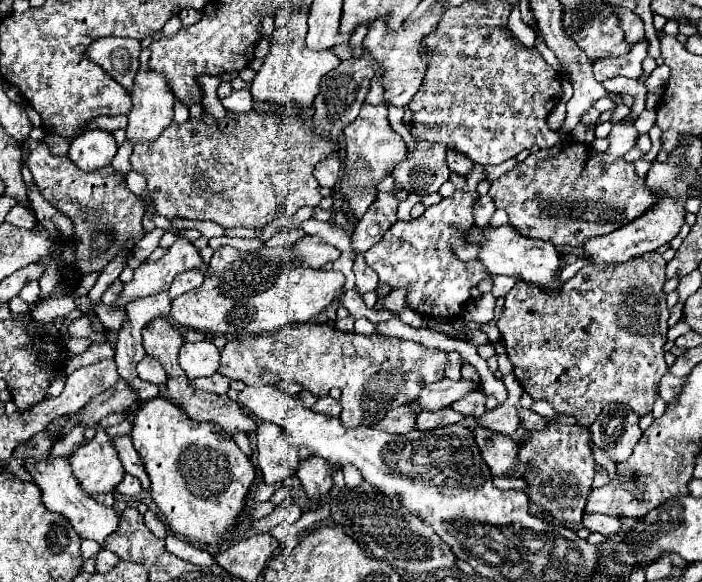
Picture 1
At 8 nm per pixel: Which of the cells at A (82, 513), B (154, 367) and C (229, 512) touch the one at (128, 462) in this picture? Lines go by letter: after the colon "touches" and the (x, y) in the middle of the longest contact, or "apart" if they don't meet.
A: apart
B: apart
C: touches (141, 461)

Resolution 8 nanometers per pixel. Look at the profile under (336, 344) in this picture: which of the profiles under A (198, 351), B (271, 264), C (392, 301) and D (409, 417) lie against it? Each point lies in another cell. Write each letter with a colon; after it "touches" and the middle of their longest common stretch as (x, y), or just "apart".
A: touches (219, 361)
B: touches (292, 323)
C: apart
D: touches (393, 408)

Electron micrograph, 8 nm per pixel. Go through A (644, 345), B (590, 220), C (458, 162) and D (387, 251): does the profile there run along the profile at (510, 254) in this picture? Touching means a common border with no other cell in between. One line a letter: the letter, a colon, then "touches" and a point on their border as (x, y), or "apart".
A: touches (526, 281)
B: touches (530, 238)
C: apart
D: touches (484, 266)

